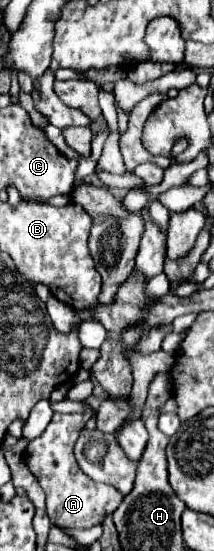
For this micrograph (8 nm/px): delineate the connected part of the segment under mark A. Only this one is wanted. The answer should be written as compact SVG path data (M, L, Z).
M84 402L82 406L84 410L76 414L54 414L48 428L38 438L34 438L24 452L24 462L28 470L38 478L40 486L46 492L46 510L50 522L70 530L92 528L96 522L102 522L108 514L112 514L122 502L122 494L118 494L114 486L98 484L86 474L82 474L74 458L74 442L80 436L84 424L94 416L90 404Z

